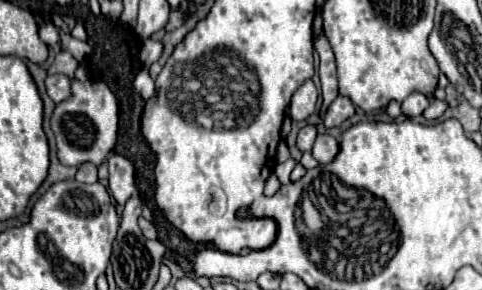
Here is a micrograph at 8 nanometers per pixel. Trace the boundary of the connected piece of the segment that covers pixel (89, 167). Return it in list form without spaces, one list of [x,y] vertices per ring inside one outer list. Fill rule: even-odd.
[[[81,164],[77,174],[75,174],[75,180],[79,182],[97,182],[97,166],[95,164]]]

